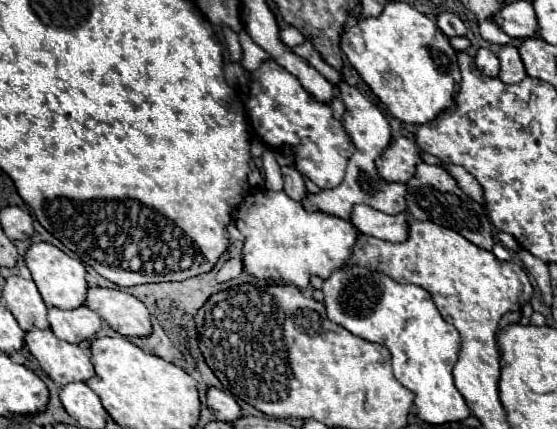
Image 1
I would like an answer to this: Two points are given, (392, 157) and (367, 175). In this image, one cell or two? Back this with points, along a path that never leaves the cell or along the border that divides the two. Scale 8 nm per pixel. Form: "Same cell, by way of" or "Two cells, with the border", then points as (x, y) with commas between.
Two cells, with the border (390, 144), (389, 147), (375, 160), (375, 168), (378, 170), (379, 180), (385, 181), (387, 184), (405, 184)

